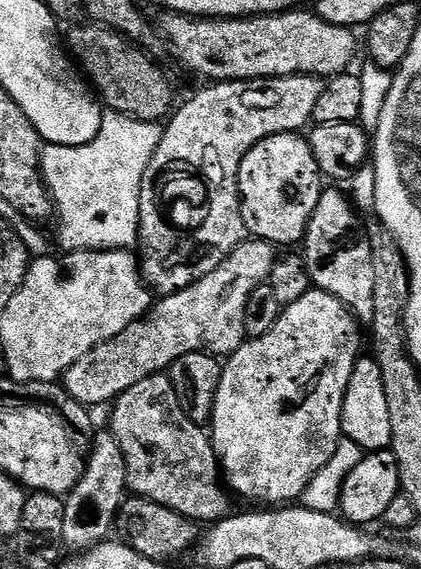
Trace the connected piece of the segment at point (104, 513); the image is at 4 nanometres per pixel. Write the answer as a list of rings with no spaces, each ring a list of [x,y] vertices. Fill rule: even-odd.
[[[97,430],[86,455],[84,475],[64,499],[63,546],[75,553],[83,553],[105,542],[111,536],[108,534],[117,526],[120,507],[129,491],[126,461],[118,441],[112,436],[111,430]]]

